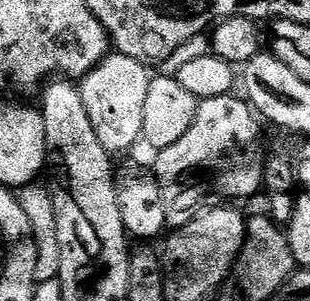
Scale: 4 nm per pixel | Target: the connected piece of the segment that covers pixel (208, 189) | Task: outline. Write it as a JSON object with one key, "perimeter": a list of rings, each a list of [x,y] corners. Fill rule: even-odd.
{"perimeter":[[[235,94],[201,99],[196,105],[196,116],[186,133],[174,145],[155,152],[154,174],[160,183],[162,201],[166,209],[166,224],[169,228],[186,226],[194,215],[223,204],[225,201],[240,201],[251,195],[261,194],[264,185],[266,154],[260,148],[262,120],[252,109],[252,104]]]}

